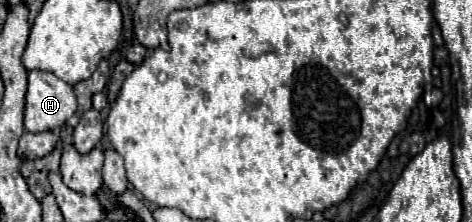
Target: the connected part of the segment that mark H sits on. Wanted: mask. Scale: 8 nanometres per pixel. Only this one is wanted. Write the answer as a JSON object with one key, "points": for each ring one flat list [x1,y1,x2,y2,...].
{"points":[[32,70,28,74,24,128,28,132,46,132,62,126,76,112,72,86,52,72]]}

